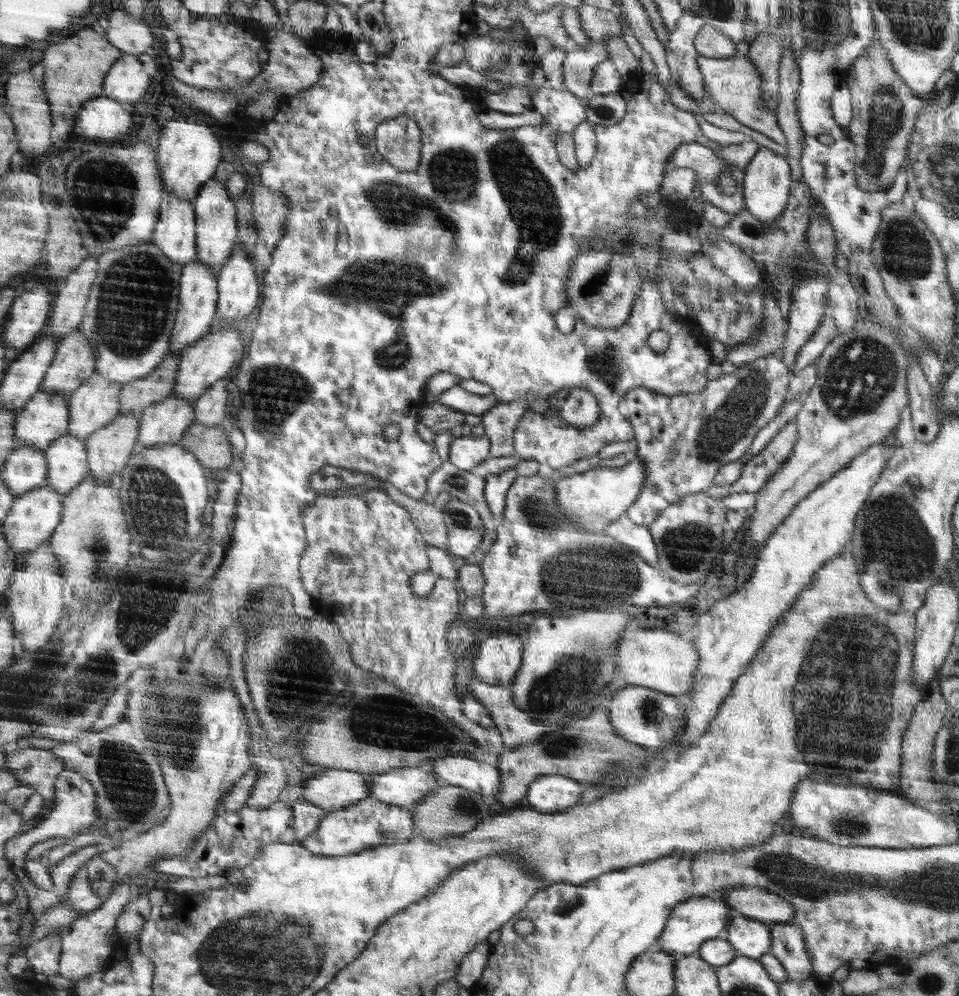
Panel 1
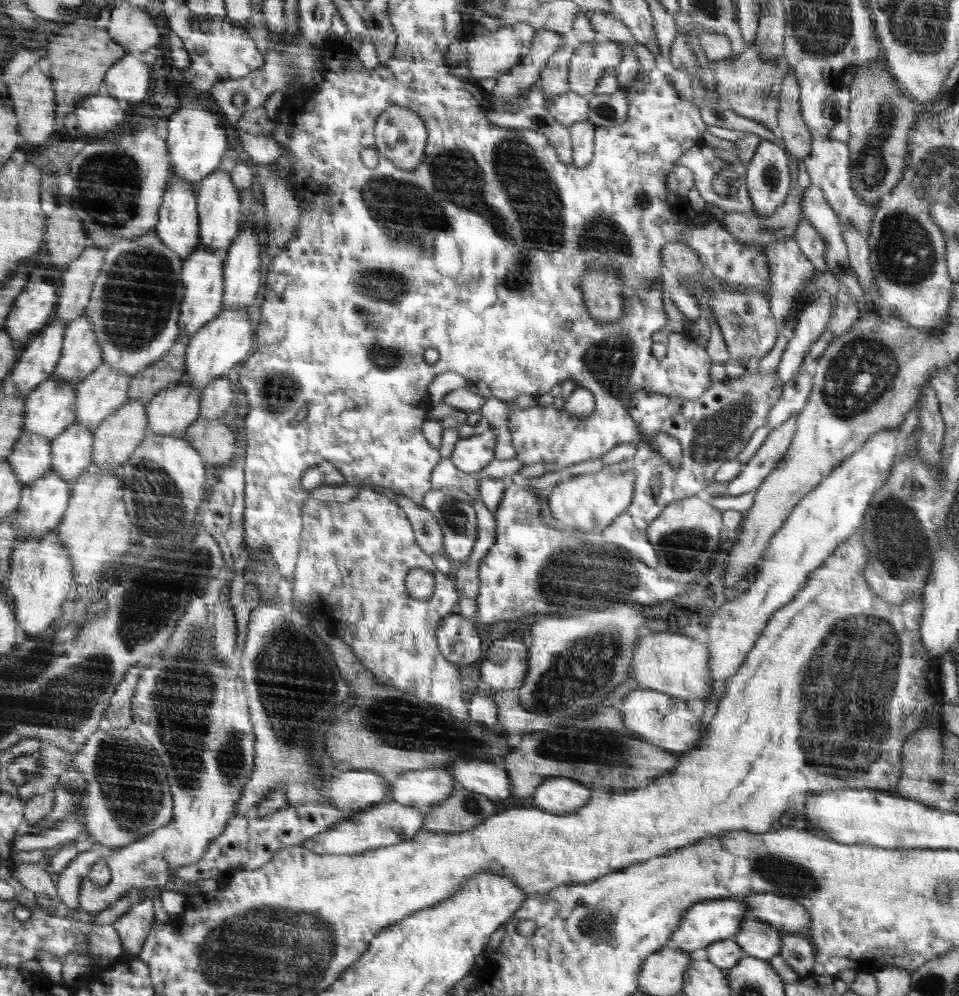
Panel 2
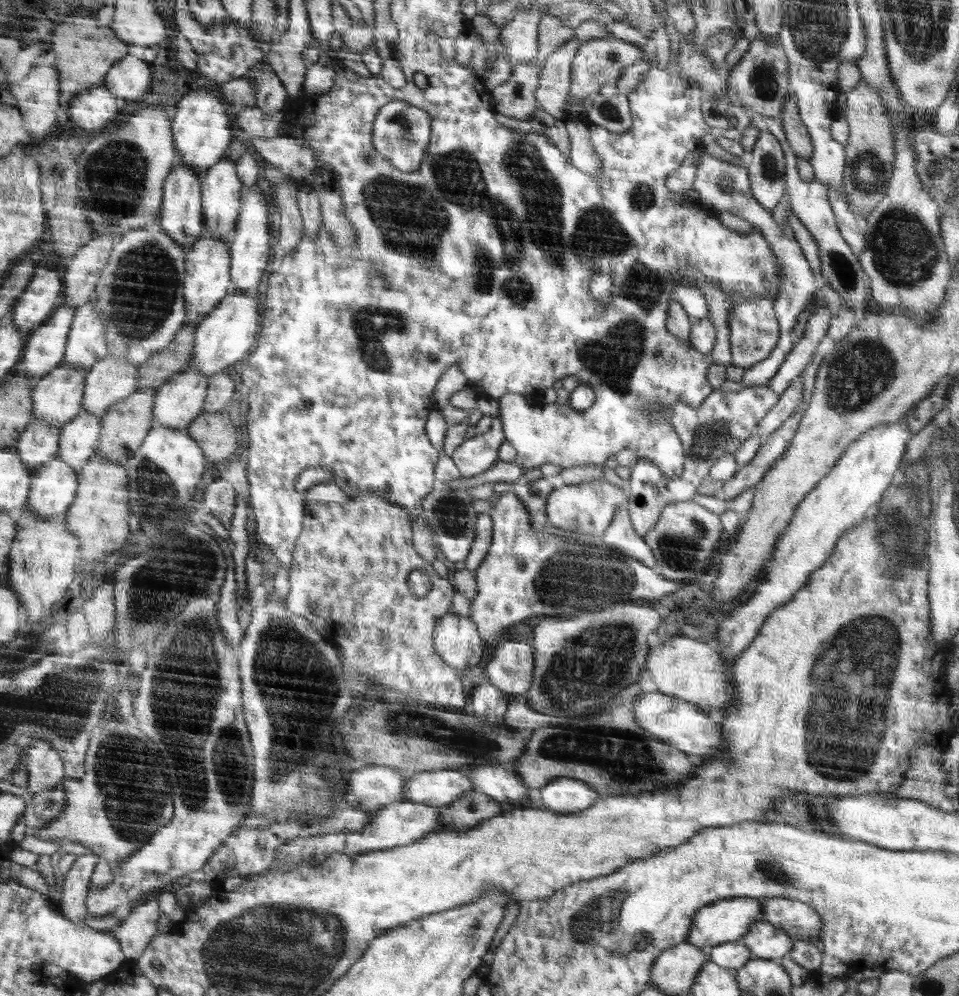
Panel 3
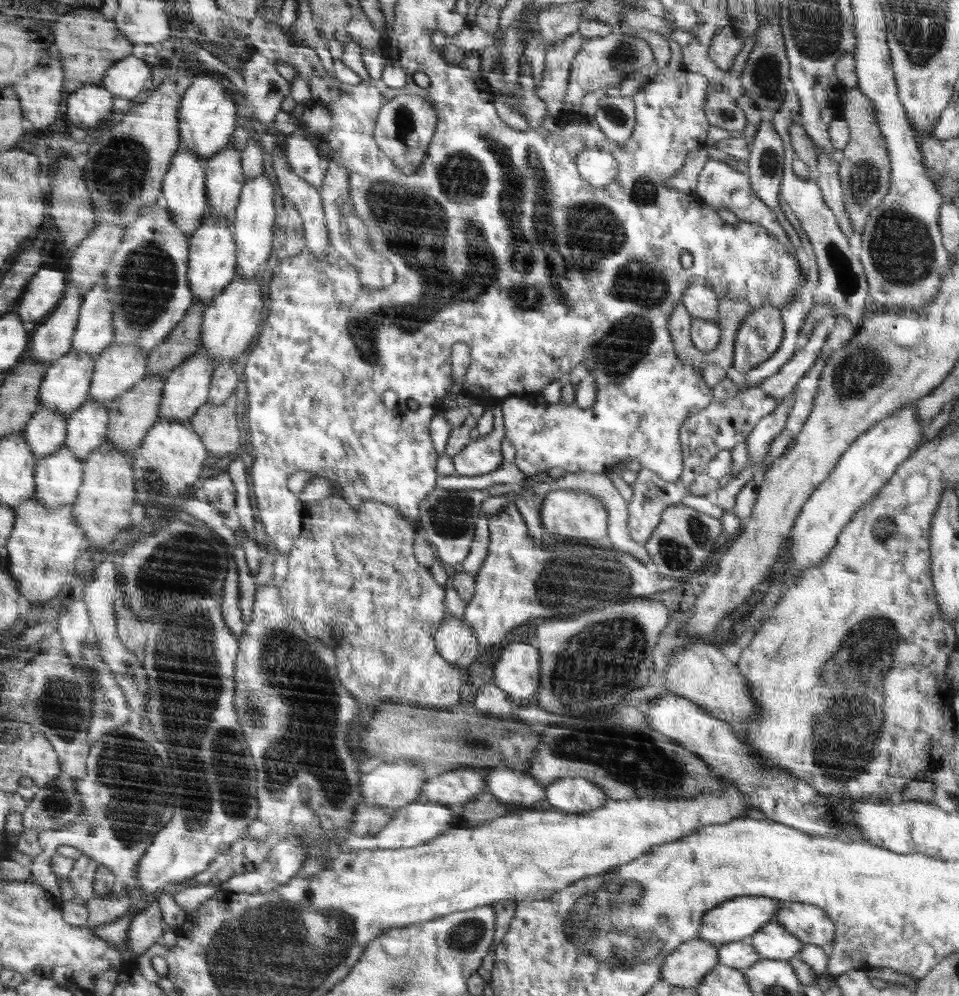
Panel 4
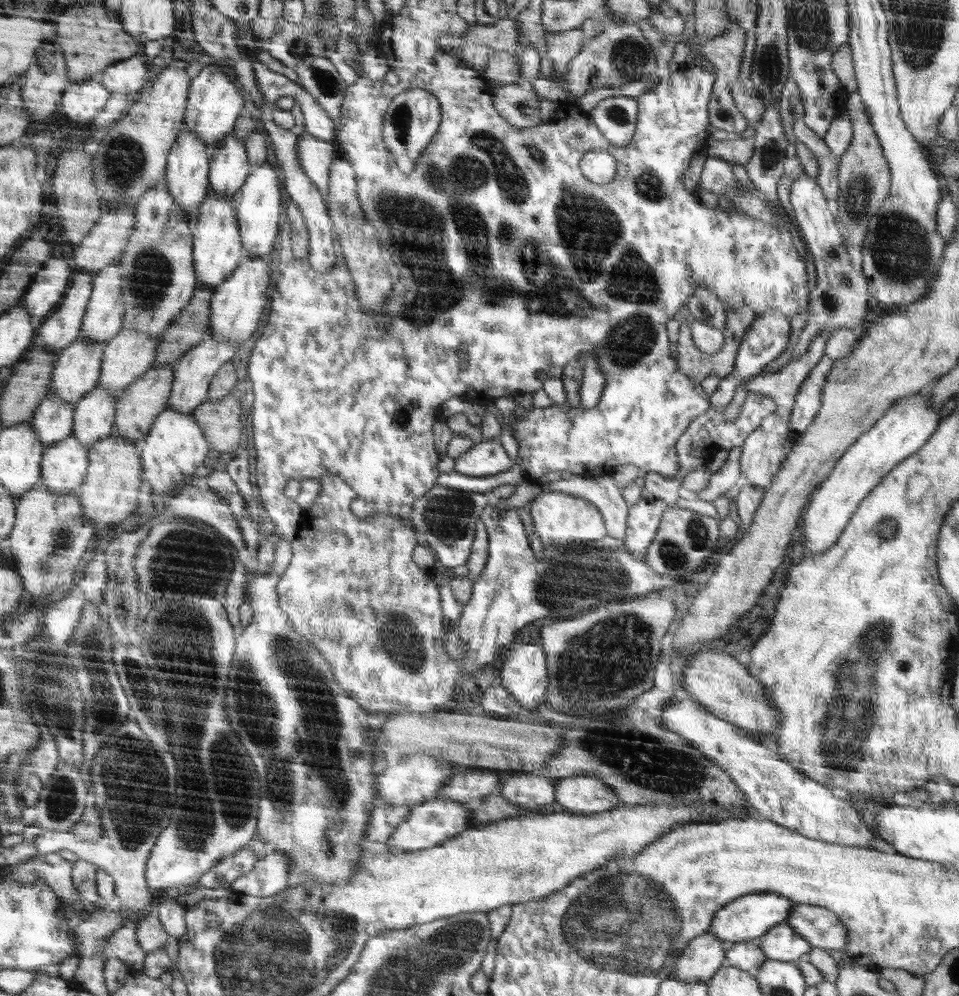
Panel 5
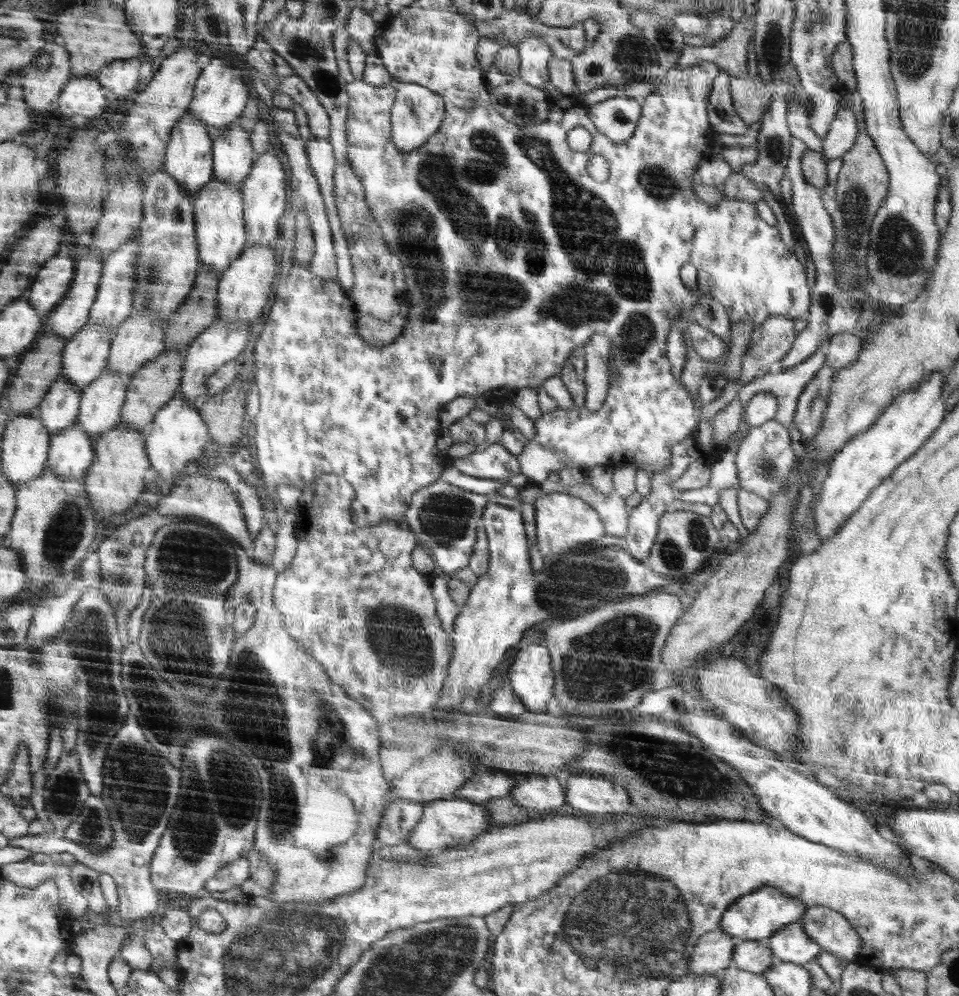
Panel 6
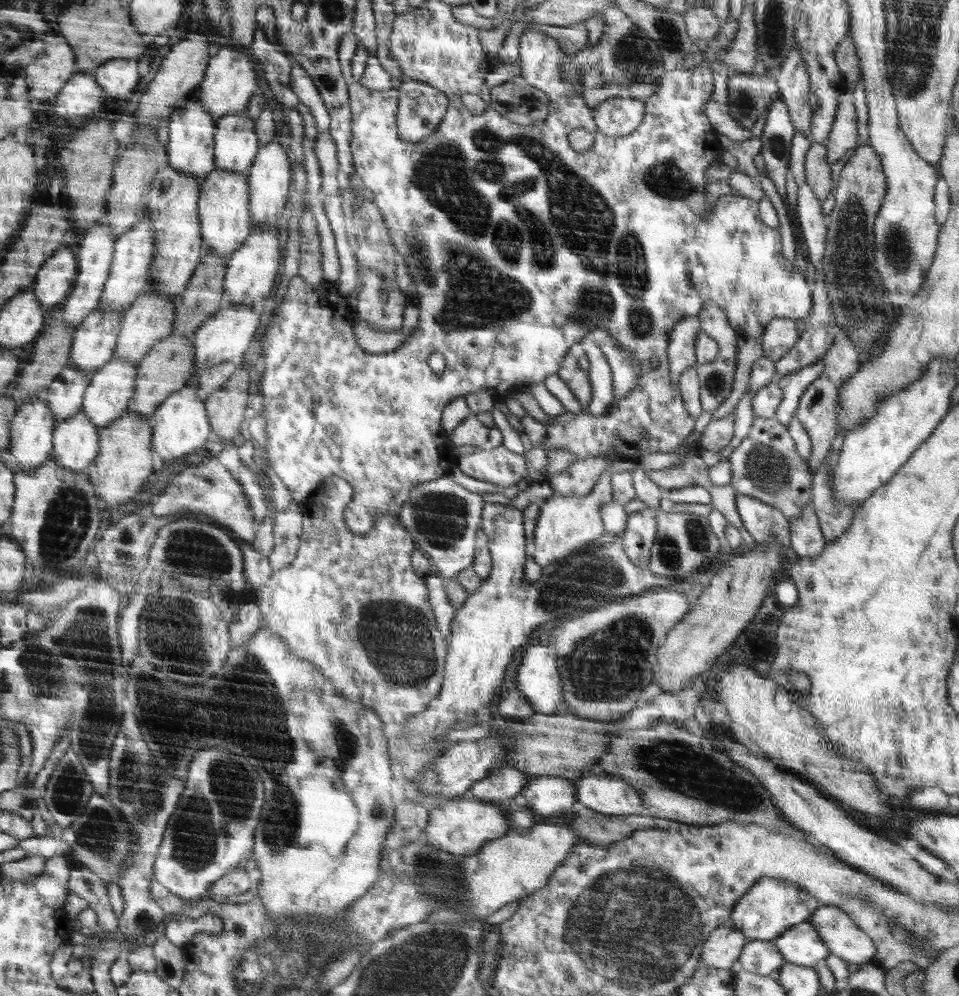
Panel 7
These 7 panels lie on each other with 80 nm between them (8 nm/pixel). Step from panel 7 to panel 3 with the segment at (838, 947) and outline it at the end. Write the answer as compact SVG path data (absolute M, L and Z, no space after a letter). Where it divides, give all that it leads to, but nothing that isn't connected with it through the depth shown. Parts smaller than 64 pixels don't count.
M760 898L763 900L762 920L783 929L794 939L819 944L821 918L816 910L802 902L786 898Z

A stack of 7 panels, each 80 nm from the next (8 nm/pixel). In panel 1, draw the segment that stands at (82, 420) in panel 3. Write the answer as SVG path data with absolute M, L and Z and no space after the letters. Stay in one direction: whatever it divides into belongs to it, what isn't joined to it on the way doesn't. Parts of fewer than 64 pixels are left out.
M68 434L47 450L49 473L47 483L56 485L64 497L72 494L91 474L87 440Z

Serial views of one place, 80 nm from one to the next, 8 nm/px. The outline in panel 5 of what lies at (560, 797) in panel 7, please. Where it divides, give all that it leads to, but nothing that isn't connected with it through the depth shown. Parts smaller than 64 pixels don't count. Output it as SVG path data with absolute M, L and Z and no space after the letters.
M519 771L501 772L497 792L508 802L524 809L528 804L528 809L532 811L542 808L542 804L552 804L555 797L554 784L550 778Z

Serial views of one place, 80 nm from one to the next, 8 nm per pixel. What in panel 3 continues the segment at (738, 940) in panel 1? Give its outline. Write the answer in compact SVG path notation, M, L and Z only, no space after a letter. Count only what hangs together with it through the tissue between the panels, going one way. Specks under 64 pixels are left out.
M764 920L754 923L741 942L751 949L752 959L778 960L794 947L794 938L789 933Z

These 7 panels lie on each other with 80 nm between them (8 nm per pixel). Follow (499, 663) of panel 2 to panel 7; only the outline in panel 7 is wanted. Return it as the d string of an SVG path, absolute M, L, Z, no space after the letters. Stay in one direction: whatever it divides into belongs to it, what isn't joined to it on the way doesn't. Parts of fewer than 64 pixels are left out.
M534 644L526 648L516 672L516 688L528 699L529 705L540 714L555 714L554 710L563 702L562 683L558 667L558 653L552 646Z

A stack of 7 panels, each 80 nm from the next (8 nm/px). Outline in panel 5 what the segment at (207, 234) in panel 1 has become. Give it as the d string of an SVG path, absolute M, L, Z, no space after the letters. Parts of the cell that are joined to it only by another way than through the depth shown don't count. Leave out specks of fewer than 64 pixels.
M233 132L232 136L226 136L223 140L212 144L210 151L210 190L223 198L234 198L234 194L240 190L240 186L243 186L251 174L244 140L238 138Z

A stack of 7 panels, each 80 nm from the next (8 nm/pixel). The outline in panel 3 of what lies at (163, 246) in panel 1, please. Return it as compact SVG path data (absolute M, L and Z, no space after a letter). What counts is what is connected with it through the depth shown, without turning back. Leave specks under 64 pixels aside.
M177 160L163 187L160 224L162 224L164 232L167 232L167 235L185 250L193 247L193 244L196 243L194 236L200 236L200 232L202 232L203 204L200 204L200 183L198 174L187 164Z

